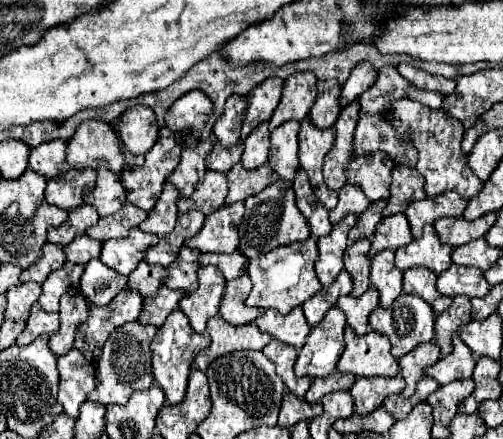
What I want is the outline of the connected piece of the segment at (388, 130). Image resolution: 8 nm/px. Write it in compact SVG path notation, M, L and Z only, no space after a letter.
M384 66L384 68L380 68L378 76L376 76L376 82L372 84L372 88L368 88L358 98L358 102L360 102L360 120L358 120L358 126L356 126L356 132L354 132L354 156L382 150L382 152L386 152L400 166L408 166L408 168L416 166L416 160L418 160L416 148L412 146L412 142L408 138L400 138L396 134L394 124L392 124L394 116L392 116L390 106L392 106L392 102L402 100L402 98L410 98L410 100L422 102L422 104L426 104L430 108L440 108L440 104L444 100L444 94L440 94L440 92L428 92L428 90L412 86L408 80L404 80L398 74L396 66Z

